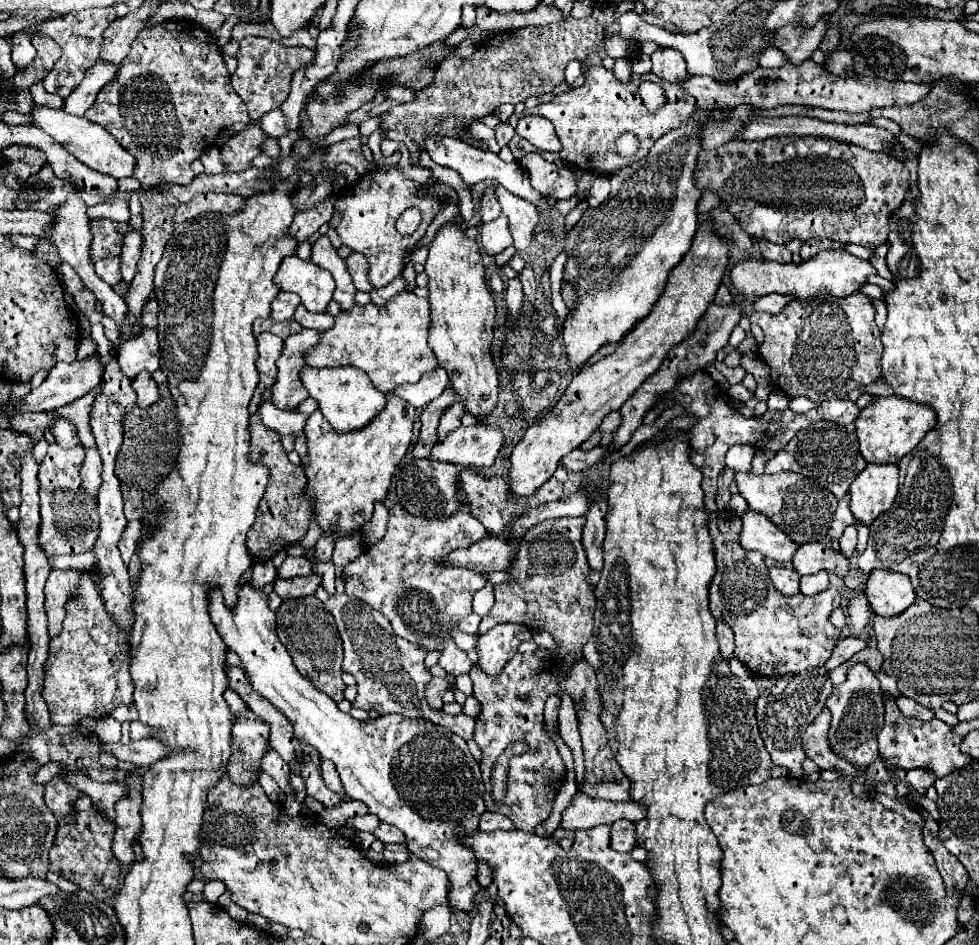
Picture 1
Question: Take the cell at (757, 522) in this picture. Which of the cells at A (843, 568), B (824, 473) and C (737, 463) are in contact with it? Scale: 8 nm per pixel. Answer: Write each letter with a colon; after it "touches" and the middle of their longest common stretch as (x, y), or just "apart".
A: touches (794, 553)
B: apart
C: apart

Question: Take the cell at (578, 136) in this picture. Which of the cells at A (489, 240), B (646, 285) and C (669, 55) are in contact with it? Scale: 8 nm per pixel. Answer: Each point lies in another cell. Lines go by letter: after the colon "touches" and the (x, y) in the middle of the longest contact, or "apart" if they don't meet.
A: apart
B: touches (654, 143)
C: touches (664, 80)

